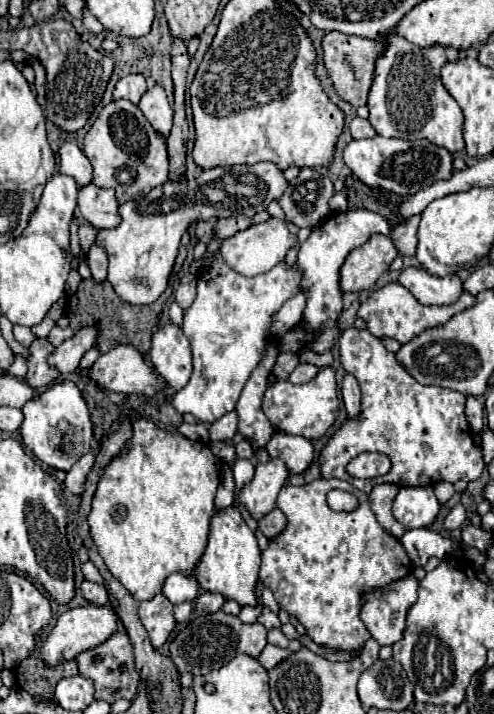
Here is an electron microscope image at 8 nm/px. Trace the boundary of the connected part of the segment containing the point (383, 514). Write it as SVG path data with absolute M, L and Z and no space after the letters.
M380 484L380 486L376 486L370 492L370 508L372 508L372 512L378 518L378 522L384 526L384 530L388 534L394 534L396 538L402 538L402 534L406 530L392 516L392 504L394 504L396 494L398 494L398 486L394 486L394 484Z

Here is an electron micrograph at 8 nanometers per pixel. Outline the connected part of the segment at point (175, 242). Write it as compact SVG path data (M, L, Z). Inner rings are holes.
M272 162L252 166L228 166L204 170L198 178L178 178L156 186L150 194L124 202L120 206L122 224L114 230L98 230L96 242L108 252L108 280L116 294L130 304L152 304L168 286L168 276L174 268L180 238L194 222L210 218L252 218L266 210L266 204L278 200L286 190L282 172ZM164 200L176 200L178 210L162 212Z

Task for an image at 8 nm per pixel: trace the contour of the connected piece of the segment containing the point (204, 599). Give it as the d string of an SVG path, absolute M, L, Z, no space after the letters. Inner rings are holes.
M200 594L198 598L196 598L196 612L198 614L202 614L202 616L206 616L206 614L214 614L214 612L220 612L222 610L222 606L224 606L224 598L220 596L220 594Z

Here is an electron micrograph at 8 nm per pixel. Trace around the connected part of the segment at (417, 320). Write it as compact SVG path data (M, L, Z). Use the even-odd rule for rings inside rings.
M394 282L394 284L386 284L384 288L372 290L370 296L362 302L360 310L358 310L358 318L364 320L366 330L372 332L378 338L394 338L400 344L410 342L414 336L430 330L430 328L438 328L444 326L454 314L460 314L468 308L476 306L476 298L468 292L464 292L460 296L460 300L456 304L450 306L422 306L402 284Z

